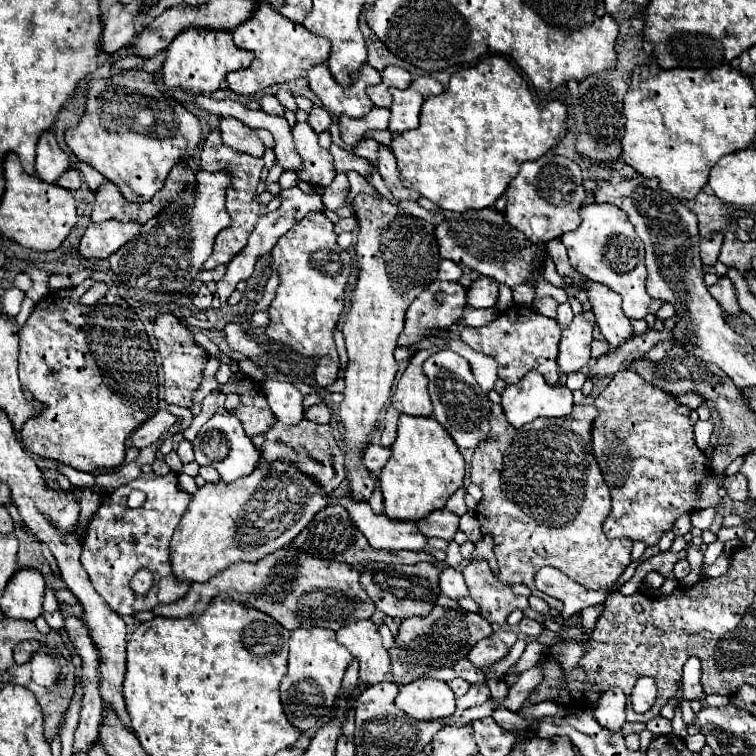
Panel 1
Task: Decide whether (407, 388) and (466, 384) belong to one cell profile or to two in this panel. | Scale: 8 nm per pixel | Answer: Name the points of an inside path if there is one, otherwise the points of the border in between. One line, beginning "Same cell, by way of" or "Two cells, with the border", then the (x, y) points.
Two cells, with the border (432, 415), (433, 409), (428, 391), (428, 379), (426, 379), (422, 365), (429, 356), (440, 350)

